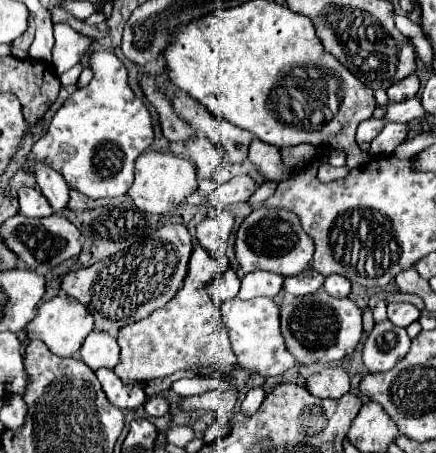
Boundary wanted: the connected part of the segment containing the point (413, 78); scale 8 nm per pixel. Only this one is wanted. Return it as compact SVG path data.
M410 74L408 78L404 78L402 82L394 84L392 88L388 88L388 98L392 102L402 102L406 98L412 98L418 94L418 88L420 88L420 80L416 74Z

